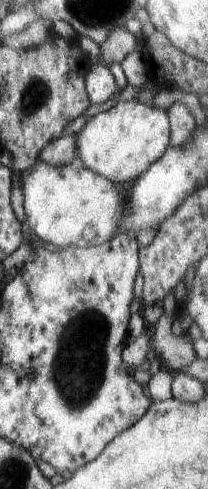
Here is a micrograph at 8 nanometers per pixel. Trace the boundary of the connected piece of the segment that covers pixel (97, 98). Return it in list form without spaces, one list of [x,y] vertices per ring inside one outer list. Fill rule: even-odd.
[[[91,63],[85,76],[87,96],[92,104],[102,104],[110,100],[117,91],[118,84],[105,64]]]

